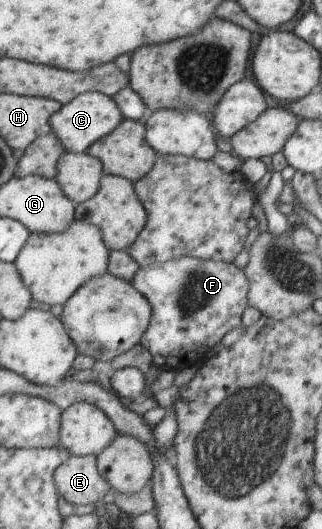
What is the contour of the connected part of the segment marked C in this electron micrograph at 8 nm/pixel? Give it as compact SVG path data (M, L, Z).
M87 91L75 95L74 99L59 107L59 110L50 116L50 130L58 137L67 152L85 153L90 144L109 135L121 123L121 113L112 96L97 91Z

